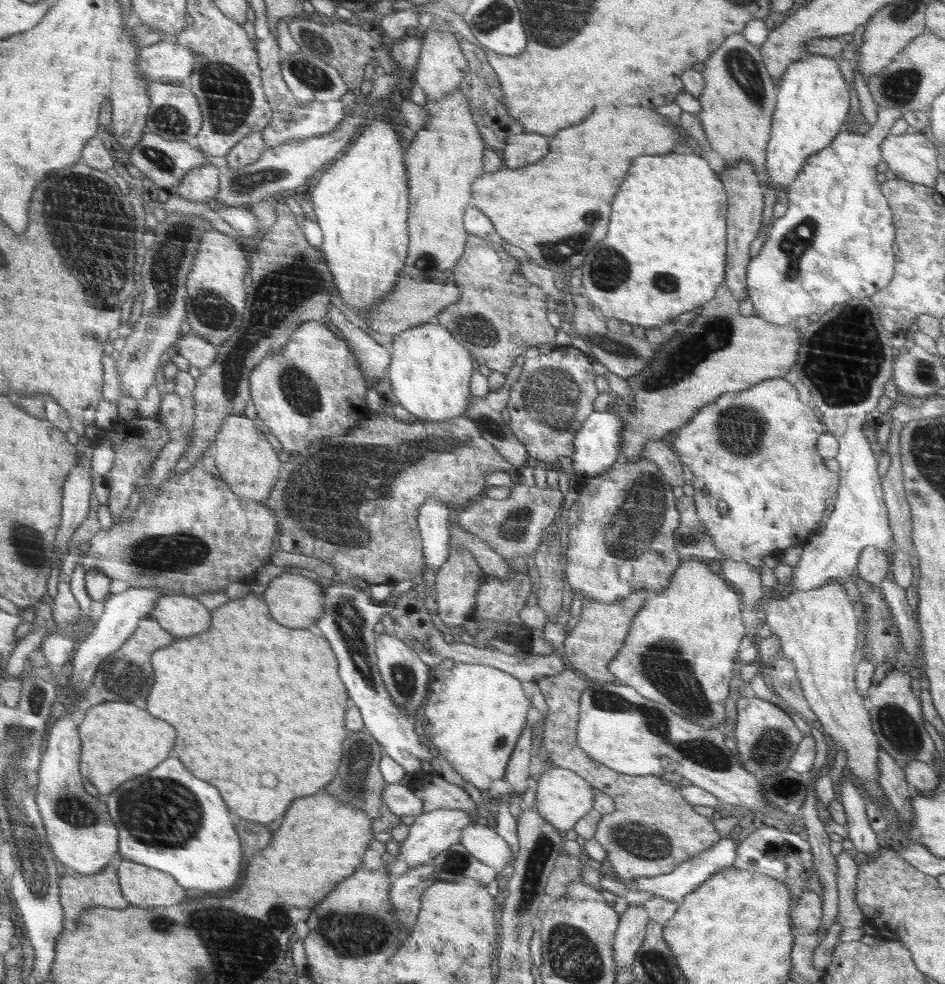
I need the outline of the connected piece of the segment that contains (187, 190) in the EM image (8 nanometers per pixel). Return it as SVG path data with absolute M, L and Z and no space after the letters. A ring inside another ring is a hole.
M212 163L195 168L184 177L175 193L193 201L209 202L220 192L221 168Z

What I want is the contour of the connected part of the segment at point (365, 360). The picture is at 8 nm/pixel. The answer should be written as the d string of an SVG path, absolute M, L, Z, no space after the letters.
M334 305L327 308L327 317L330 318L330 323L341 334L344 341L351 344L352 351L359 359L360 370L364 370L375 384L385 378L391 362L389 347L377 344L361 328L347 321L342 311Z

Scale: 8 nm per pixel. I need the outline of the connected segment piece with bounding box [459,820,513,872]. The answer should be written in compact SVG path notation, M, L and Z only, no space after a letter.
M478 821L466 826L460 834L460 845L466 848L473 858L500 872L512 864L512 850L490 823Z

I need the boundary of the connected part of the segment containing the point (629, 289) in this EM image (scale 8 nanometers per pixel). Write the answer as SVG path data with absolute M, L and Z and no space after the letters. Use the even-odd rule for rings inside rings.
M679 150L664 154L664 156L640 156L636 158L636 166L628 170L628 178L620 186L620 194L616 194L616 206L612 206L612 230L608 230L608 238L588 254L588 262L583 262L580 266L582 270L582 292L589 298L591 304L602 315L608 318L617 318L623 320L631 326L642 326L642 328L660 327L666 323L672 322L675 317L684 312L694 310L698 306L702 307L704 302L714 298L716 286L726 278L727 264L727 191L723 186L723 181L718 180L718 176L712 172L706 160L702 157L692 156L692 152Z

